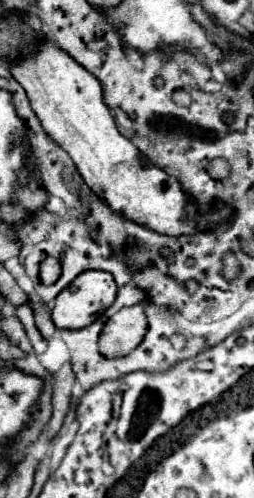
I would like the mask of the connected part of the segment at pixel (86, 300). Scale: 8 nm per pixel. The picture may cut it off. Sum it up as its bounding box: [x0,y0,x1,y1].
[50,271,116,329]

